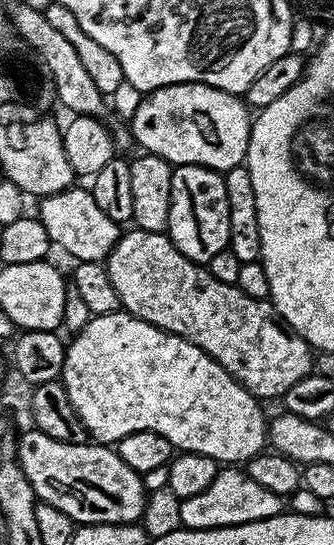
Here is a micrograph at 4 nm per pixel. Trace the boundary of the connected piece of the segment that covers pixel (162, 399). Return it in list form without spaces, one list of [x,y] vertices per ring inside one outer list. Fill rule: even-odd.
[[[123,310],[111,312],[110,314],[102,314],[101,316],[93,316],[88,321],[87,326],[82,331],[75,333],[71,339],[67,341],[64,349],[62,383],[66,386],[66,394],[70,394],[70,402],[78,414],[78,418],[84,423],[84,428],[95,443],[112,446],[122,438],[126,438],[126,434],[150,430],[151,432],[162,434],[162,438],[166,438],[172,443],[173,449],[180,452],[206,454],[224,466],[243,465],[265,451],[266,445],[270,440],[268,435],[269,421],[266,419],[266,416],[264,420],[264,412],[260,409],[262,407],[261,401],[249,394],[233,376],[226,374],[226,370],[222,370],[222,366],[218,366],[218,362],[214,362],[214,358],[206,355],[198,345],[192,344],[188,340],[174,335],[172,332],[166,332],[163,328],[156,328],[152,324],[139,320],[138,317],[132,316],[129,312]]]

